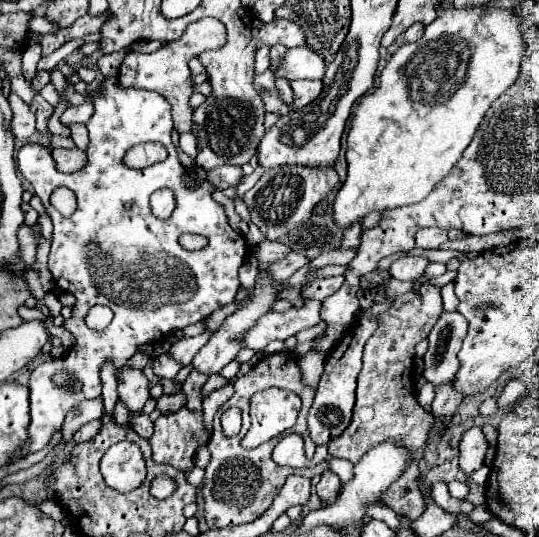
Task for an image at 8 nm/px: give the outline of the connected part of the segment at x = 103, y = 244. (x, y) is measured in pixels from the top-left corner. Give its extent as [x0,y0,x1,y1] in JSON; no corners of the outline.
[16,75,248,455]

